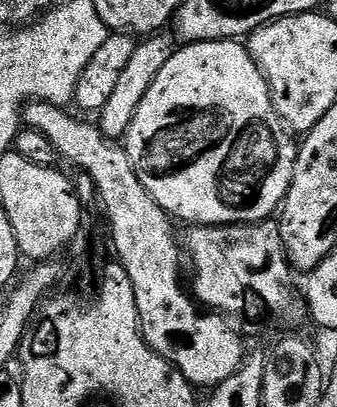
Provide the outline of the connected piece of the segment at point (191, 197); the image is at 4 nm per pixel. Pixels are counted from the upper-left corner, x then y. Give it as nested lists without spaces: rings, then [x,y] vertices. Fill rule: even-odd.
[[[241,40],[233,41],[196,41],[175,48],[172,59],[164,63],[160,75],[148,87],[136,115],[132,119],[132,127],[124,138],[124,148],[134,168],[134,173],[144,183],[144,187],[156,199],[162,210],[171,218],[187,221],[187,226],[195,225],[251,225],[253,221],[269,221],[279,212],[286,200],[286,192],[294,178],[294,164],[298,158],[298,145],[282,116],[276,111],[274,101],[270,97],[270,82],[266,74],[254,60],[249,48]]]

